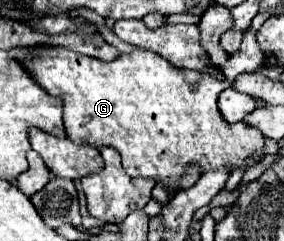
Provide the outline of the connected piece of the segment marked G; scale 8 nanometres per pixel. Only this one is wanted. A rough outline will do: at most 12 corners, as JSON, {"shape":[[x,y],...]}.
{"shape":[[51,45],[23,65],[65,99],[67,137],[115,147],[175,193],[247,169],[261,131],[221,117],[191,87],[143,49],[111,63]]}

